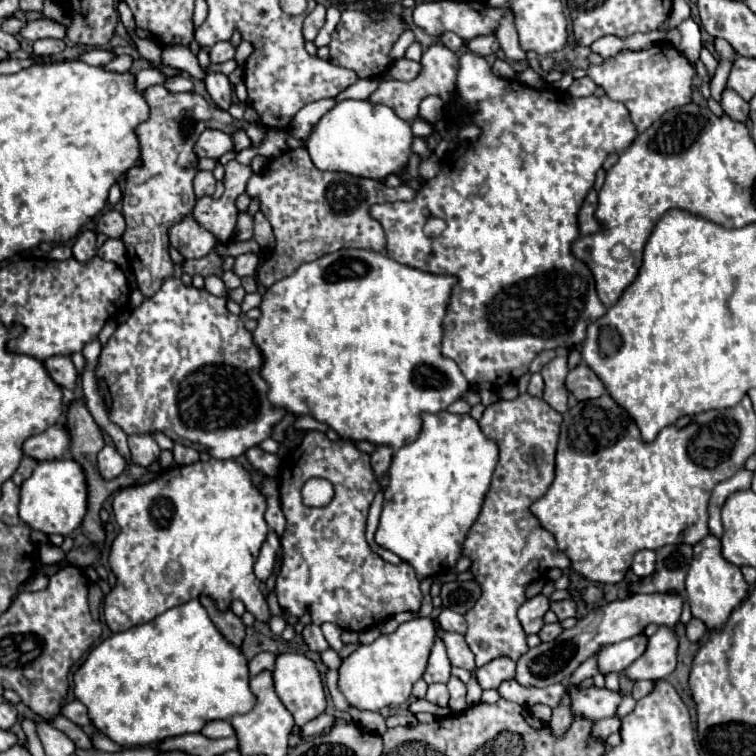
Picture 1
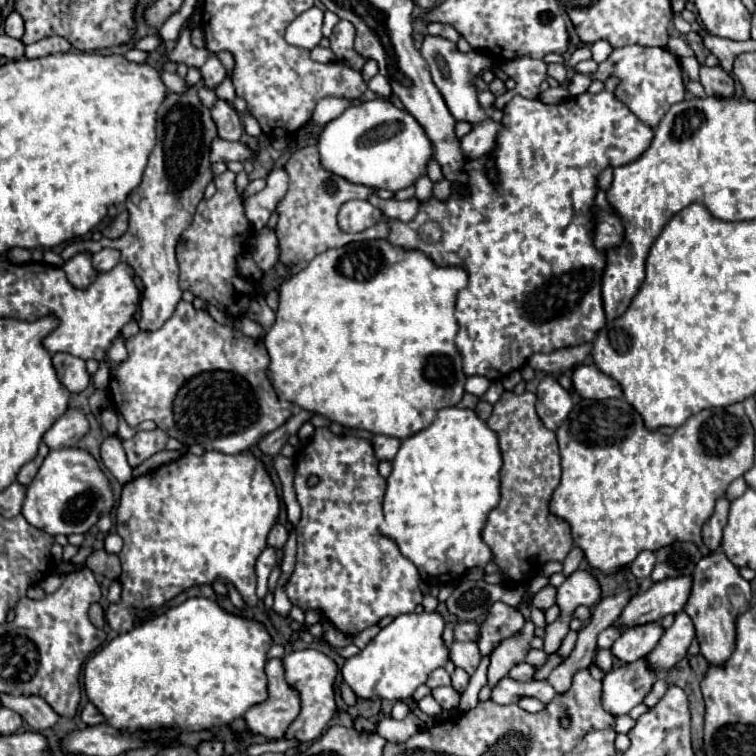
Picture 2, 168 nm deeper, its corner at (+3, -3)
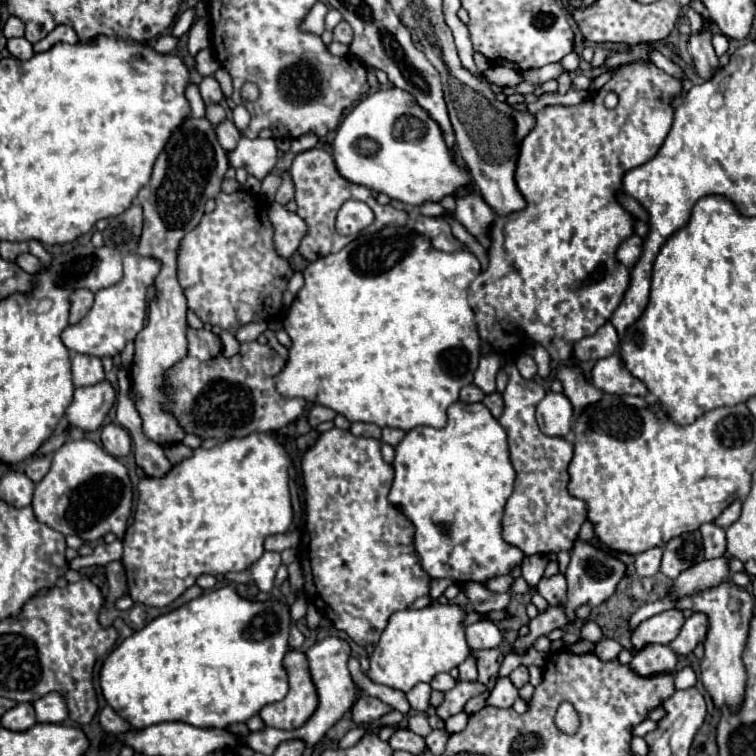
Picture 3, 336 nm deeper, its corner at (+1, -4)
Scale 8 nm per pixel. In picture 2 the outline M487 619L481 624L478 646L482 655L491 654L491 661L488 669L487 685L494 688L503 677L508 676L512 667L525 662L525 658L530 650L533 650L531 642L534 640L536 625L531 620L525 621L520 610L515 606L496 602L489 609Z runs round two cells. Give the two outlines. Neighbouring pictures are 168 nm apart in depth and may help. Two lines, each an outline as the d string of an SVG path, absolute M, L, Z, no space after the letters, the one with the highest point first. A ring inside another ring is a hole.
M502 602L493 604L487 616L481 624L477 641L483 656L491 654L500 642L516 635L525 625L525 618L520 610Z
M531 620L525 621L524 627L516 635L507 637L491 652L491 661L488 669L487 685L494 688L503 677L508 676L512 667L525 662L534 640L536 625Z

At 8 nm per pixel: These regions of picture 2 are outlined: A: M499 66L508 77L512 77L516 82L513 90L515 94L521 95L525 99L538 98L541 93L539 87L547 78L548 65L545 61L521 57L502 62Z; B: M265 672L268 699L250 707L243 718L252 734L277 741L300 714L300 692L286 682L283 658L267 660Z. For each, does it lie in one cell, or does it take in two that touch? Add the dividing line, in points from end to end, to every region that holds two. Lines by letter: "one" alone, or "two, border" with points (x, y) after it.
A: one
B: one

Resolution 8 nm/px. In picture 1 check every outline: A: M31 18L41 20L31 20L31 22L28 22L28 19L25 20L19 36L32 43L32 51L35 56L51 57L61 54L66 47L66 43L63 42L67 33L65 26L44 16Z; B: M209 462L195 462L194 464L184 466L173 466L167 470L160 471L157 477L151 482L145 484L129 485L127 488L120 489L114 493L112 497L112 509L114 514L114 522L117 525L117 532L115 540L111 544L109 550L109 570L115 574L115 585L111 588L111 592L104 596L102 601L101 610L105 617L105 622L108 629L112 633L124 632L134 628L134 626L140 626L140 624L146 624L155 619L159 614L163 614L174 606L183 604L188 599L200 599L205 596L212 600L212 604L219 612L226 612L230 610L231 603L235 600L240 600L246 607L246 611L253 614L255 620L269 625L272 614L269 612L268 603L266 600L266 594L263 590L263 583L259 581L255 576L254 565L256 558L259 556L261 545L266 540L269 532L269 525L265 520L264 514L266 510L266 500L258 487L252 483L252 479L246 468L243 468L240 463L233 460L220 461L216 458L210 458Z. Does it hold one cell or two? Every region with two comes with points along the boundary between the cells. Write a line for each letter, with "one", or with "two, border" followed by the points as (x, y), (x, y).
A: two, border (62, 39), (45, 37), (37, 39), (32, 43)
B: one

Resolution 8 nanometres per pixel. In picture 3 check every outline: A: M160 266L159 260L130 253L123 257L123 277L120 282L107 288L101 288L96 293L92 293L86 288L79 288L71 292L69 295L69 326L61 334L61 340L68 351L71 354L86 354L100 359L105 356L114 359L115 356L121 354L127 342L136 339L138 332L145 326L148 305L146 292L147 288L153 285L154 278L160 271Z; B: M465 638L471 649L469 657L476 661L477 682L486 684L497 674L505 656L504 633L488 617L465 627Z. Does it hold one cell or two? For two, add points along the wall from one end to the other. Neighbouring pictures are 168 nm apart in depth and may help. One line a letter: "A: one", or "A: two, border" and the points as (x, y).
A: two, border (95, 293), (89, 309), (75, 323), (69, 325)
B: two, border (501, 648), (493, 647), (471, 650)

